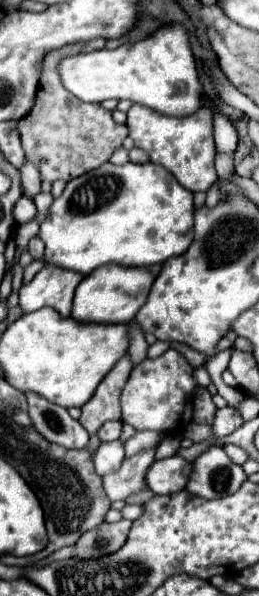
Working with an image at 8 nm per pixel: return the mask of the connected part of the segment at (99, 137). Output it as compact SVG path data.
M93 38L89 42L77 42L63 46L59 50L51 50L43 62L43 76L37 90L37 100L33 110L19 120L19 134L23 142L23 150L27 154L27 160L35 162L41 172L41 180L73 180L89 170L95 170L109 162L111 154L123 144L123 140L129 136L129 130L125 124L117 124L109 110L105 110L101 104L89 104L81 102L79 98L73 98L69 90L61 86L59 74L57 74L57 62L69 54L99 50L105 46L105 38Z

